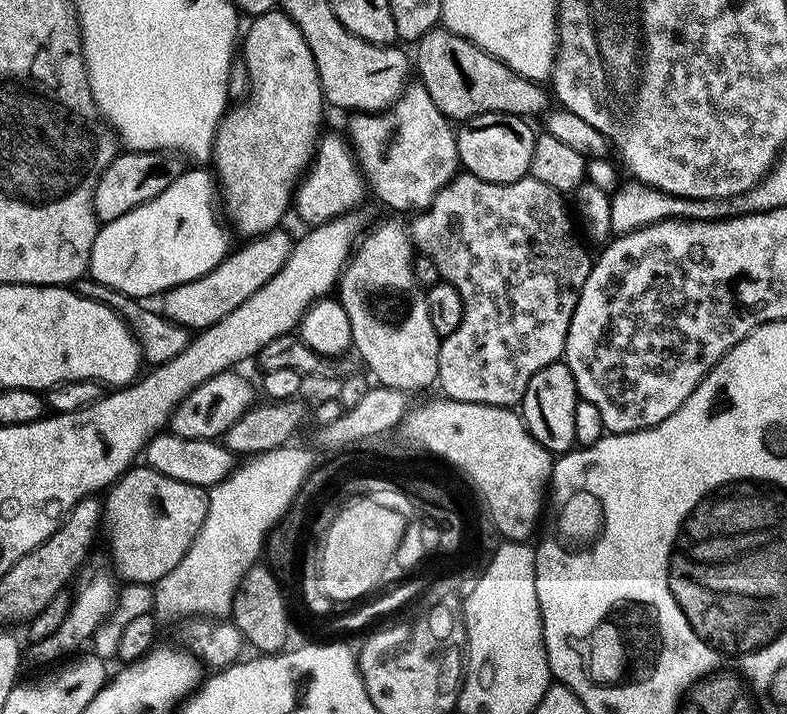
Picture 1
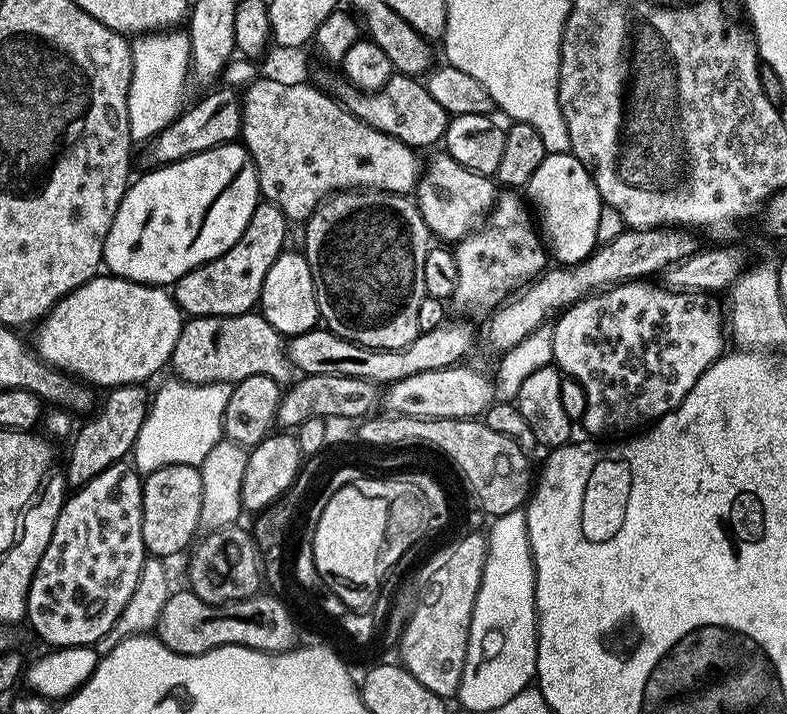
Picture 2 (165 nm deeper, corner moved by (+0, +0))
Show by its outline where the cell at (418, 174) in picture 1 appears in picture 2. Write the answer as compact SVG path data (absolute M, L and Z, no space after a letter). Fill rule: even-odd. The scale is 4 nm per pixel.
M447 154L427 162L426 171L418 183L420 217L426 222L429 233L440 242L459 242L473 231L492 211L497 199L497 185L489 177L471 172ZM493 184L493 185L492 185ZM480 220L480 221L479 221ZM478 223L478 224L476 224ZM452 240L452 241L448 241Z

